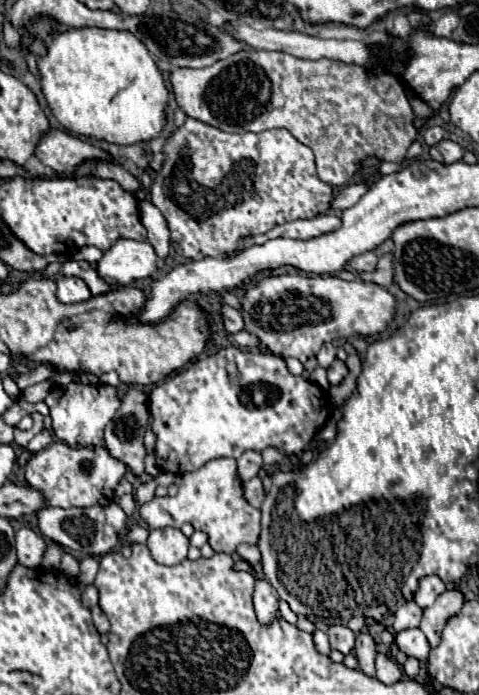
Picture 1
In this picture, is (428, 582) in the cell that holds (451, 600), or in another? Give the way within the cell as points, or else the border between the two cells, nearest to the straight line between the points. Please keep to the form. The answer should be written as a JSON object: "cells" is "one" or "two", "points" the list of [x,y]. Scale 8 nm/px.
{"cells":"two","points":[[423,610],[433,605],[433,603],[435,603],[435,601],[437,600],[437,597],[440,597],[441,593],[444,593],[446,590]]}

